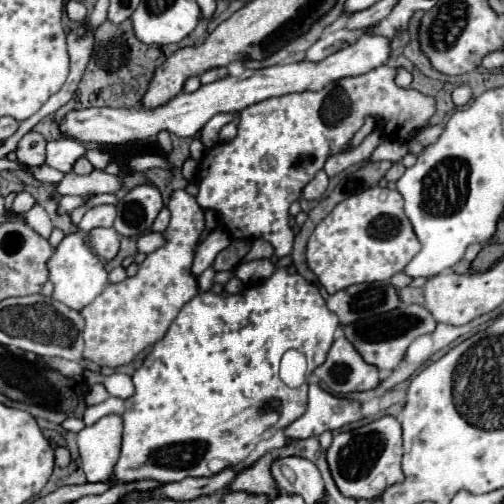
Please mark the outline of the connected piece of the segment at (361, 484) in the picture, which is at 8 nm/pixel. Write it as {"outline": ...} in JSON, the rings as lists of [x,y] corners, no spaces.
{"outline":[[[383,416],[361,428],[337,434],[327,452],[329,468],[337,488],[349,498],[367,498],[367,500],[379,496],[385,488],[403,482],[405,476],[401,472],[401,456],[403,456],[401,424],[393,416]]]}

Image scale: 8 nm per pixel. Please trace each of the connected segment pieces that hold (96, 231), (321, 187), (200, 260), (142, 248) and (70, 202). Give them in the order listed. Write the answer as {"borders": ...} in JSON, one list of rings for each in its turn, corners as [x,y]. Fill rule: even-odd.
{"borders":[[[[93,228],[89,232],[89,242],[93,244],[93,250],[105,258],[113,260],[119,250],[119,234],[113,228]]],[[[319,170],[319,172],[315,174],[315,178],[305,186],[303,196],[305,196],[307,200],[319,200],[319,198],[325,194],[327,184],[329,184],[329,178],[327,178],[325,170]]],[[[215,228],[199,246],[195,252],[195,262],[193,262],[193,274],[199,276],[205,268],[209,268],[215,260],[215,256],[225,250],[231,242],[231,236],[223,228]]],[[[149,232],[149,234],[139,236],[139,238],[135,240],[135,244],[137,244],[137,250],[139,250],[139,252],[149,254],[149,252],[161,248],[161,246],[165,244],[165,240],[163,240],[163,236],[161,236],[159,232]]],[[[61,196],[59,204],[61,204],[59,212],[73,212],[77,206],[83,204],[83,200],[79,196]]]]}

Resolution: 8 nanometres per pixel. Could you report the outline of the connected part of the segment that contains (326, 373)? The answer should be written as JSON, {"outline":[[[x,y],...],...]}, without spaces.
{"outline":[[[337,338],[327,354],[327,360],[315,370],[317,378],[331,394],[365,392],[379,386],[379,370],[367,364],[357,348],[345,338]]]}

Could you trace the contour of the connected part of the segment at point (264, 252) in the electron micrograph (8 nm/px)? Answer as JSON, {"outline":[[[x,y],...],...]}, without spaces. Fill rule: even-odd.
{"outline":[[[255,240],[252,244],[251,252],[241,260],[241,263],[263,258],[270,259],[271,256],[273,256],[273,248],[269,246],[269,242],[265,242],[265,240]]]}

